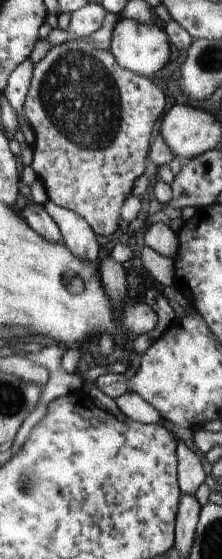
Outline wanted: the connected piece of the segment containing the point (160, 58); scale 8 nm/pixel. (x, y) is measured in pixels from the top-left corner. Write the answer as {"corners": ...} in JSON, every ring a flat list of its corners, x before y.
{"corners":[[123,17,115,24,110,46,110,51,124,69,147,78,155,76,169,62,169,56,173,56,169,54,167,34,159,26,155,25,155,23,145,24,126,17]]}

